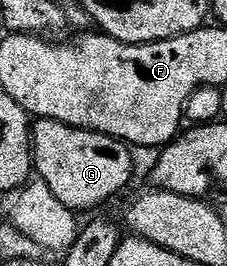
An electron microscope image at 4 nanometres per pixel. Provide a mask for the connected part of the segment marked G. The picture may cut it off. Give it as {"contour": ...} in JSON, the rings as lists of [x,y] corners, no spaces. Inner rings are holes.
{"contour":[[[39,119],[31,131],[33,169],[53,195],[74,211],[95,209],[115,197],[131,181],[131,153],[118,136],[74,129],[60,121]]]}

